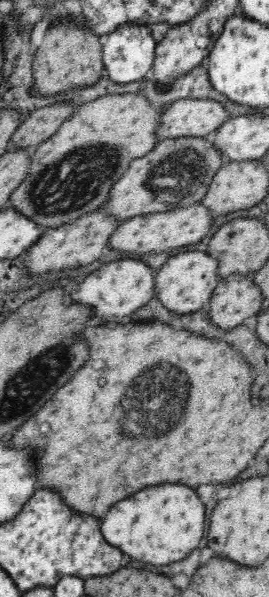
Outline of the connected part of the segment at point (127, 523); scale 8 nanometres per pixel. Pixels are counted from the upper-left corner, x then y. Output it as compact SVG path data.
M158 484L114 504L102 518L102 534L108 544L118 546L134 560L164 566L182 560L204 536L204 504L196 490L184 484Z

